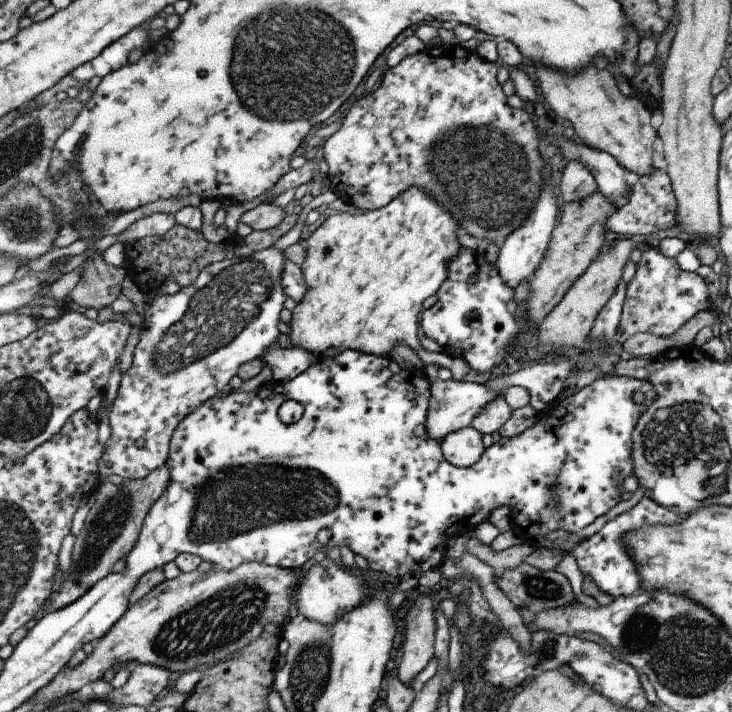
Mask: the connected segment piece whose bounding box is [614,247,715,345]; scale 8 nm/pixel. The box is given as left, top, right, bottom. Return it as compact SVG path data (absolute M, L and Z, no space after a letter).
M643 247L643 256L636 265L637 272L627 284L621 320L614 337L615 345L623 344L630 336L637 333L651 333L668 337L676 334L698 312L711 310L712 302L704 278L695 272L680 269L675 258L667 258L656 248Z

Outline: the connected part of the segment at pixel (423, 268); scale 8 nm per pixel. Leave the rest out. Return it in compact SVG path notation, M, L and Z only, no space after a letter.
M419 185L398 196L388 207L376 211L353 207L349 212L338 213L337 215L327 217L322 226L314 234L310 235L306 243L309 256L302 268L309 285L309 292L304 302L298 304L293 311L294 318L290 325L291 332L289 336L294 346L303 347L310 353L314 353L316 362L322 357L336 357L351 349L376 355L390 355L392 348L396 346L396 342L405 342L419 354L419 357L425 364L436 364L440 367L449 368L453 374L453 380L464 381L479 378L466 359L453 356L451 353L430 353L420 344L422 342L422 338L420 338L420 314L425 312L424 304L426 304L426 300L430 296L434 296L434 294L438 295L444 284L447 283L447 279L451 276L451 265L456 261L456 258L459 258L464 248L462 247L462 242L460 242L461 234L466 234L461 221L444 204L441 204L434 195L428 193Z

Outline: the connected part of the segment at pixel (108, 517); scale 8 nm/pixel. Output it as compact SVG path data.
M164 465L152 472L148 478L136 480L126 478L122 486L116 486L116 484L108 482L98 488L97 501L93 504L84 530L80 532L75 543L72 568L66 580L67 582L64 584L64 590L48 600L52 601L53 604L50 611L44 606L42 610L43 617L46 617L50 612L64 610L64 608L78 602L84 595L94 590L100 580L108 578L113 573L112 566L118 560L130 556L143 535L148 514L158 504L159 500L167 494L168 488L173 484L172 480L172 466Z

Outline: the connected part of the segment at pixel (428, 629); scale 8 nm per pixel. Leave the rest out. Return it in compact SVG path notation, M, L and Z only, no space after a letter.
M422 596L408 622L408 642L406 642L406 656L398 670L399 677L406 683L412 684L416 676L420 676L432 658L436 656L436 604L432 596Z

